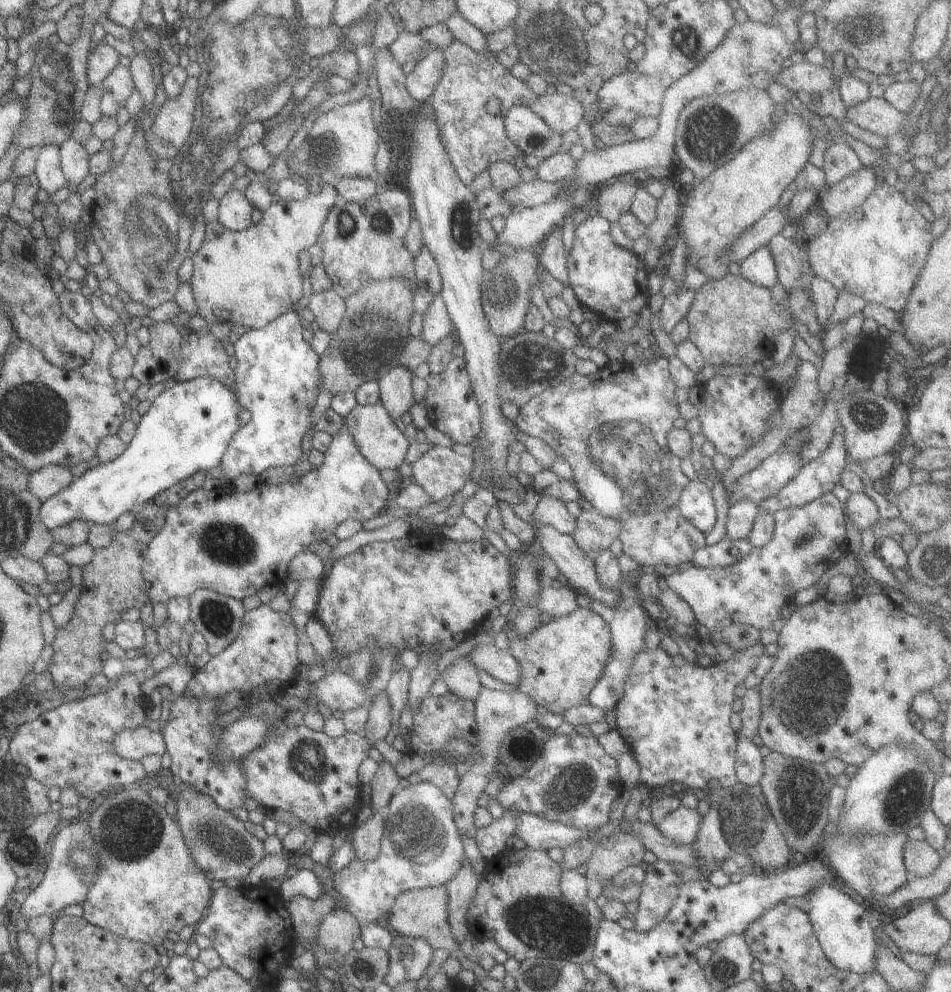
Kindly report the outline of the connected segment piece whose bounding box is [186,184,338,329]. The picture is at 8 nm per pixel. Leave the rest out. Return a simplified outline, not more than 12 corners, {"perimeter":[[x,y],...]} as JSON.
{"perimeter":[[331,184],[240,231],[204,223],[189,283],[210,325],[260,329],[302,296]]}

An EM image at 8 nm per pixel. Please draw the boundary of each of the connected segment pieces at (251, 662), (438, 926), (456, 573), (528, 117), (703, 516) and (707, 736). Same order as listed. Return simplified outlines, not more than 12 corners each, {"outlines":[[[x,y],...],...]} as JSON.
{"outlines":[[[262,604],[181,695],[249,695],[297,676],[296,628]],[[444,885],[394,898],[383,923],[432,949],[461,953],[446,919]],[[417,532],[329,563],[312,615],[341,657],[444,657],[513,599],[485,538]],[[526,105],[502,116],[507,138],[538,160],[557,152],[561,134]],[[699,480],[681,489],[681,518],[707,534],[715,524],[710,490]],[[764,646],[634,654],[615,729],[641,788],[735,784],[734,690]]]}

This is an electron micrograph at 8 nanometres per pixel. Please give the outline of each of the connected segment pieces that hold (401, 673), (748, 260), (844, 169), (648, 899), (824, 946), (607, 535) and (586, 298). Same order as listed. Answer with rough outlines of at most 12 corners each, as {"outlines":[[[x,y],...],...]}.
{"outlines":[[[404,666],[392,672],[384,695],[390,704],[392,721],[383,740],[403,732],[397,724],[406,706],[410,671]],[[767,247],[754,250],[738,265],[740,275],[771,289],[778,282]],[[836,139],[827,143],[821,170],[828,185],[863,166]],[[657,859],[644,871],[633,931],[659,922],[681,878]],[[833,885],[805,896],[807,916],[836,969],[874,970],[876,912]],[[581,510],[570,534],[593,561],[618,538],[621,518]],[[588,216],[575,227],[568,286],[598,319],[637,316],[646,267]]]}

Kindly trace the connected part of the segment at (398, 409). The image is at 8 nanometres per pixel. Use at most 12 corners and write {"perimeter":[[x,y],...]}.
{"perimeter":[[395,366],[378,379],[381,406],[393,422],[414,404],[411,372]]}

